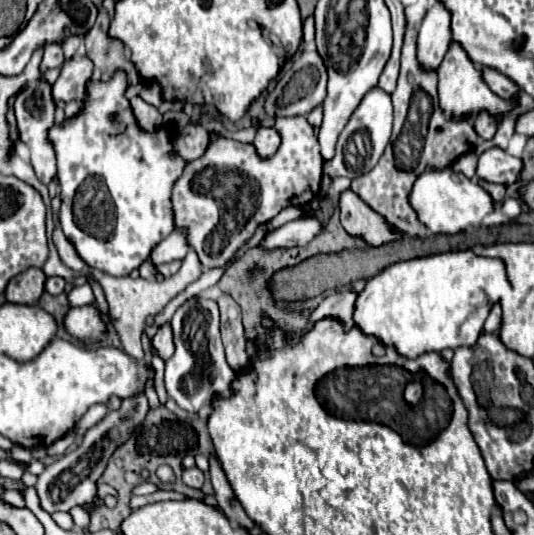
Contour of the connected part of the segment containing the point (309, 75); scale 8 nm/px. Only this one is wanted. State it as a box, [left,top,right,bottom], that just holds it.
[265,50,327,118]

